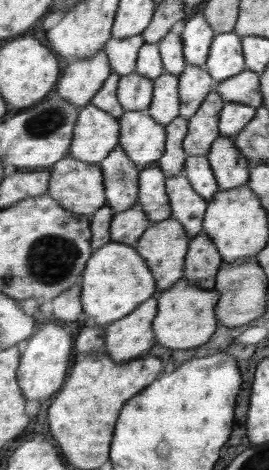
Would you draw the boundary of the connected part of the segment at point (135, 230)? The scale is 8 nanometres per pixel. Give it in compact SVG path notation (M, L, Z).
M137 203L129 210L113 216L110 223L111 241L135 245L151 225L147 212Z

